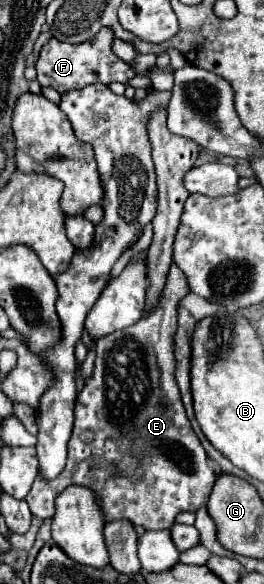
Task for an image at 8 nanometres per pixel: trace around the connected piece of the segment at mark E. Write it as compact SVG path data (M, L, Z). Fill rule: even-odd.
M172 263L156 309L146 319L140 319L136 325L114 331L96 341L94 373L76 399L74 429L68 441L66 467L54 479L54 483L44 483L40 477L36 477L36 483L26 497L32 515L40 519L52 517L56 511L56 497L70 485L90 487L94 491L106 523L128 519L144 529L170 529L178 513L196 513L202 505L206 505L218 473L190 427L174 379L174 335L178 327L178 307L188 293L190 287L184 279L184 273L176 263Z

